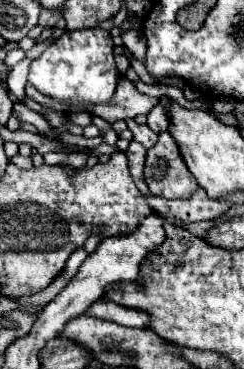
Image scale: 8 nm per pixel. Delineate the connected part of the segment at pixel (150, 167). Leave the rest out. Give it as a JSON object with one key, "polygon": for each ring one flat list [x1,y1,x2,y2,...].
{"polygon":[[169,131,159,133,157,143,147,151,145,161,145,181,149,189,165,199,175,199,175,187,181,185,181,197,189,199,193,191,199,189,199,183,185,167,185,161,179,151,179,143,171,137]]}

